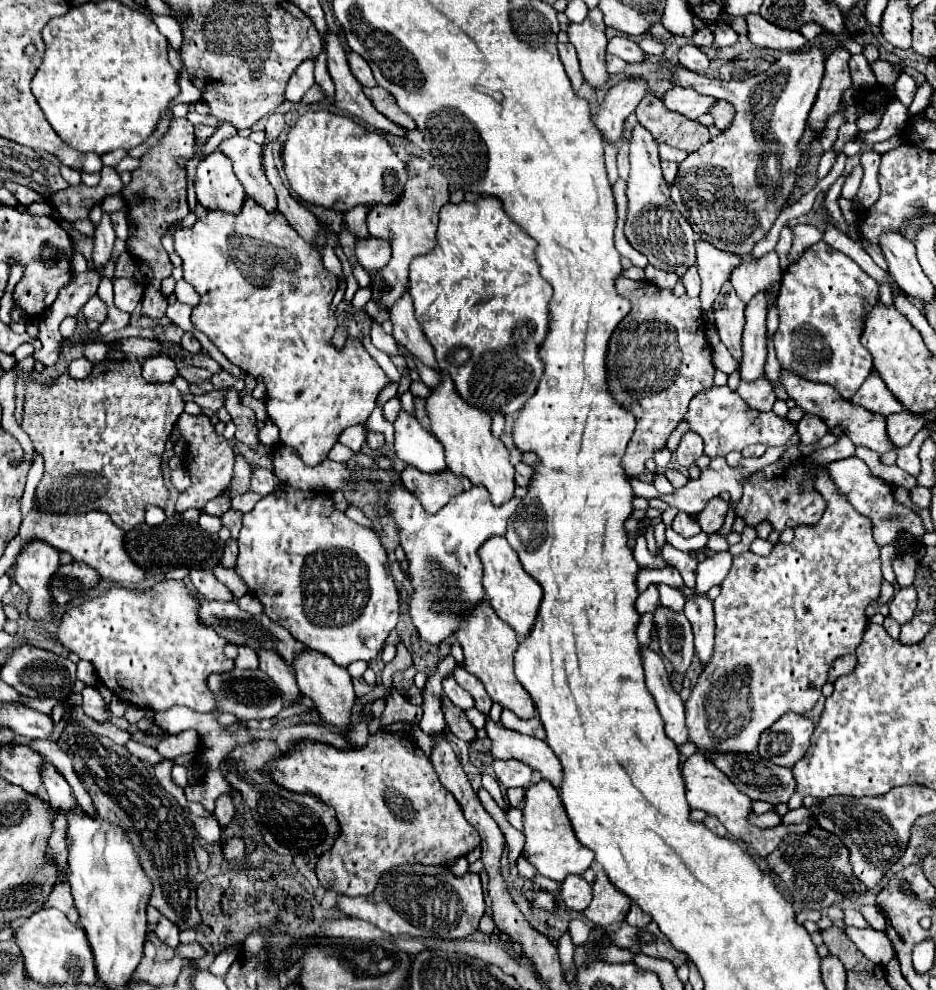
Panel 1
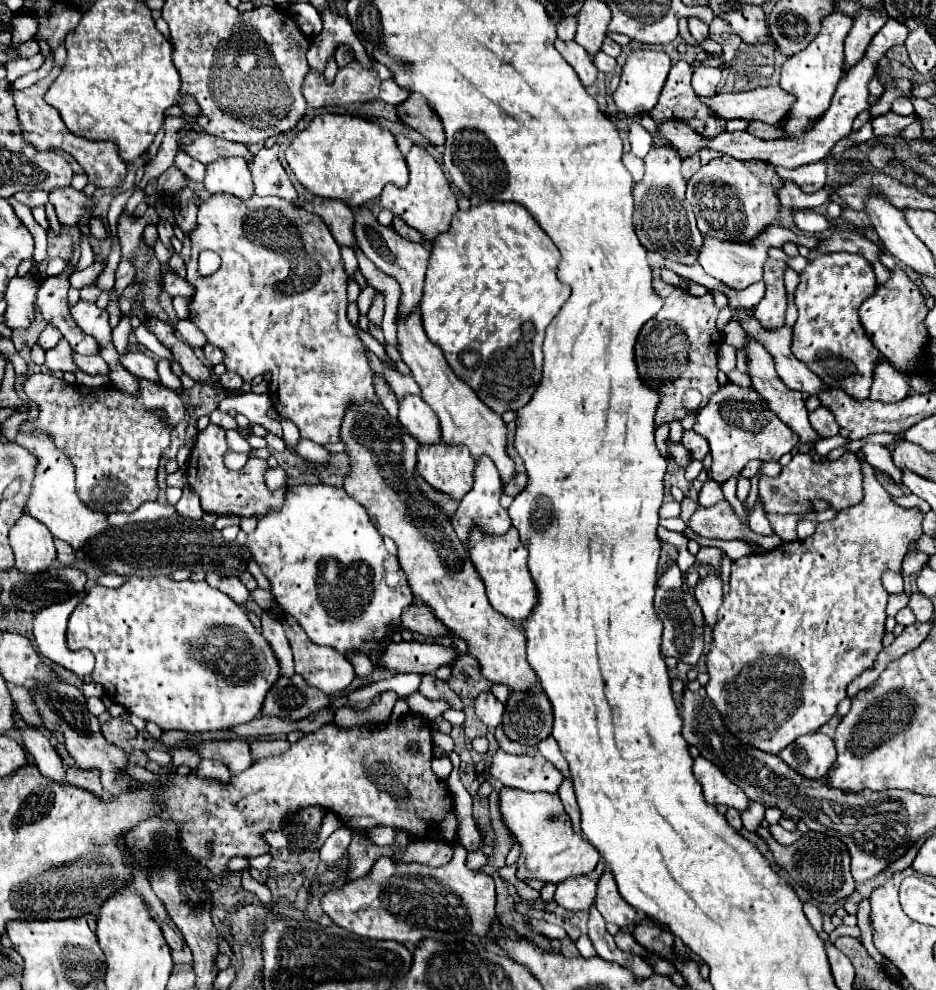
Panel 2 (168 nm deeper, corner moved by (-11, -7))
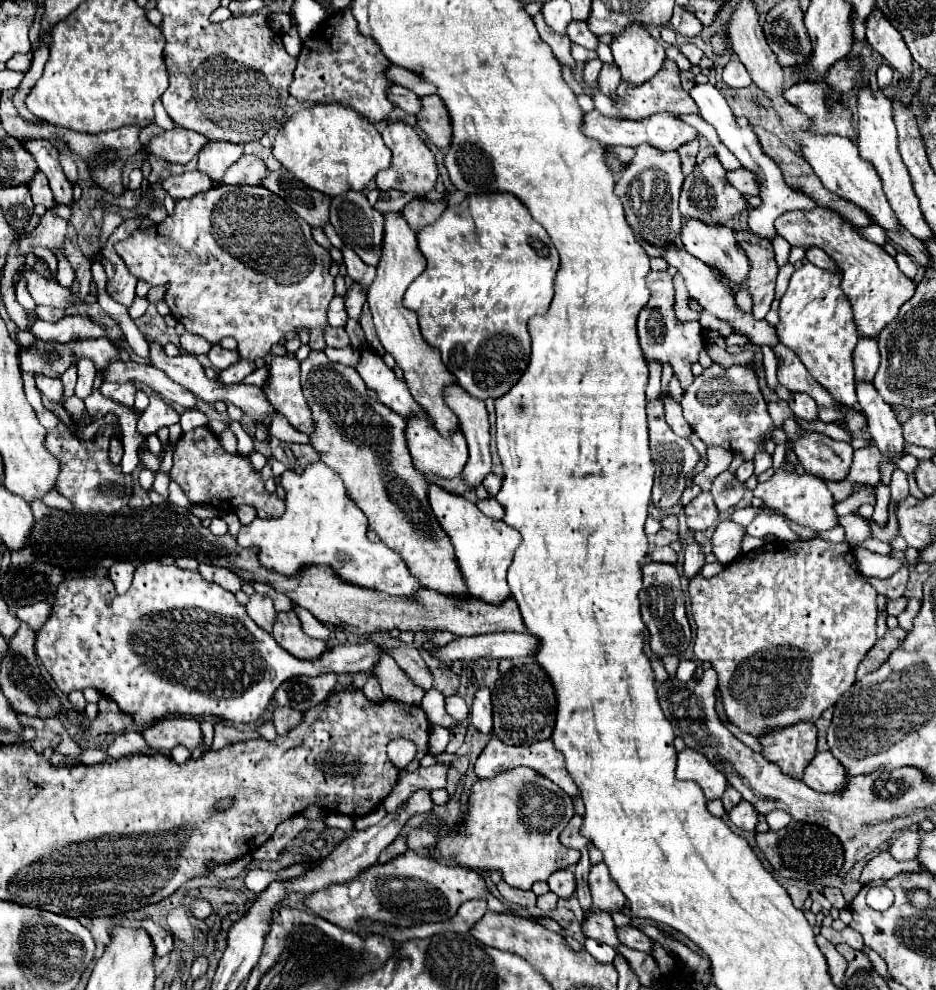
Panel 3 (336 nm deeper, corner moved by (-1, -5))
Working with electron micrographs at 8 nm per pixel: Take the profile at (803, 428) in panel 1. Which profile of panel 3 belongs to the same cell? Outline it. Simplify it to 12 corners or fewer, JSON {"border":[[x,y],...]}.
{"border":[[796,393],[788,405],[798,419],[816,421],[818,405],[810,395]]}

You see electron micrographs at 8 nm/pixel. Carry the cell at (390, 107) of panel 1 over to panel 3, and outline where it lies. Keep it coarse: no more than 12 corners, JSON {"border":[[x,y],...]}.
{"border":[[438,95],[422,97],[418,127],[436,147],[448,147],[452,129]]}

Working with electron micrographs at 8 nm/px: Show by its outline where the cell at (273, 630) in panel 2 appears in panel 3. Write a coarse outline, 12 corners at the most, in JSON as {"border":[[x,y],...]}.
{"border":[[254,593],[246,611],[260,629],[272,633],[276,611],[268,597]]}

